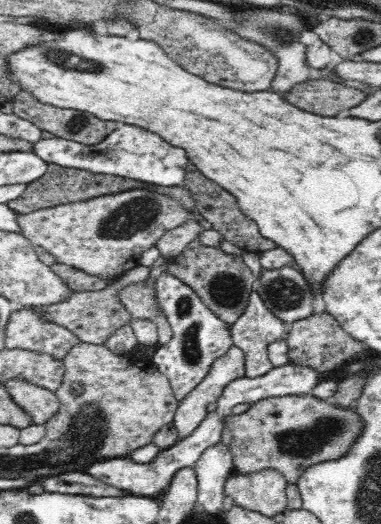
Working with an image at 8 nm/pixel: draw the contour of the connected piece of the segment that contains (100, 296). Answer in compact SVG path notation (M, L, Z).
M138 264L125 269L117 280L110 282L110 284L100 290L70 291L70 294L60 302L28 308L33 310L42 320L68 328L82 342L102 345L118 328L128 325L132 318L132 313L128 311L128 307L120 299L122 290L126 286L132 286L132 284L138 282L146 282L148 278L150 278L150 267Z

